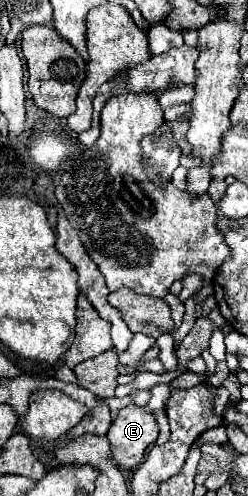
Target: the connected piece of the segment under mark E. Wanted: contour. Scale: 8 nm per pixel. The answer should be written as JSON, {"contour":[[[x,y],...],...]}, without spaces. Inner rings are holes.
{"contour":[[[124,407],[118,411],[118,417],[112,421],[112,427],[110,431],[106,433],[110,445],[112,445],[112,451],[114,451],[114,457],[116,457],[116,463],[120,467],[120,471],[134,471],[134,469],[144,461],[144,452],[158,437],[158,425],[156,425],[156,419],[152,413],[146,413],[142,407]]]}

